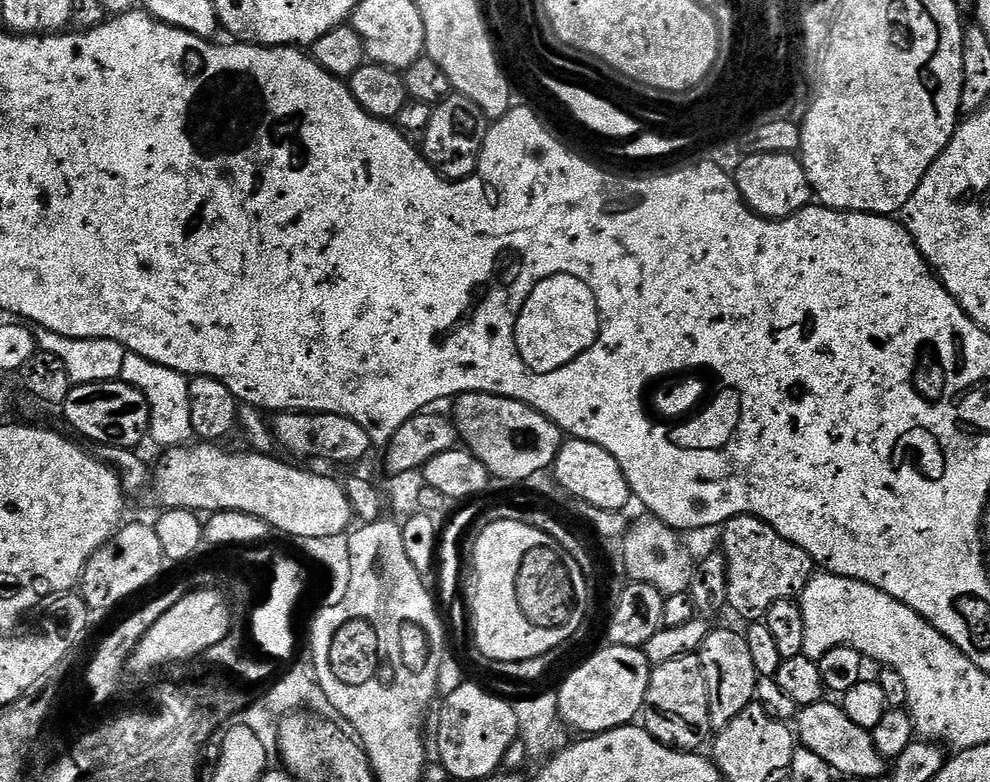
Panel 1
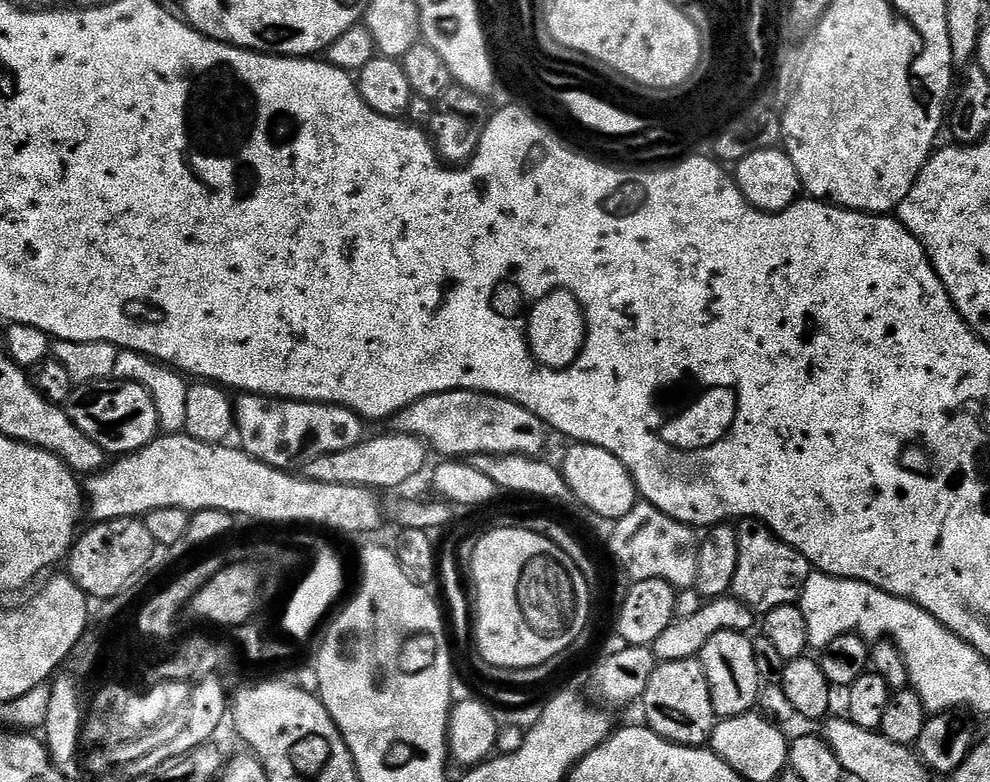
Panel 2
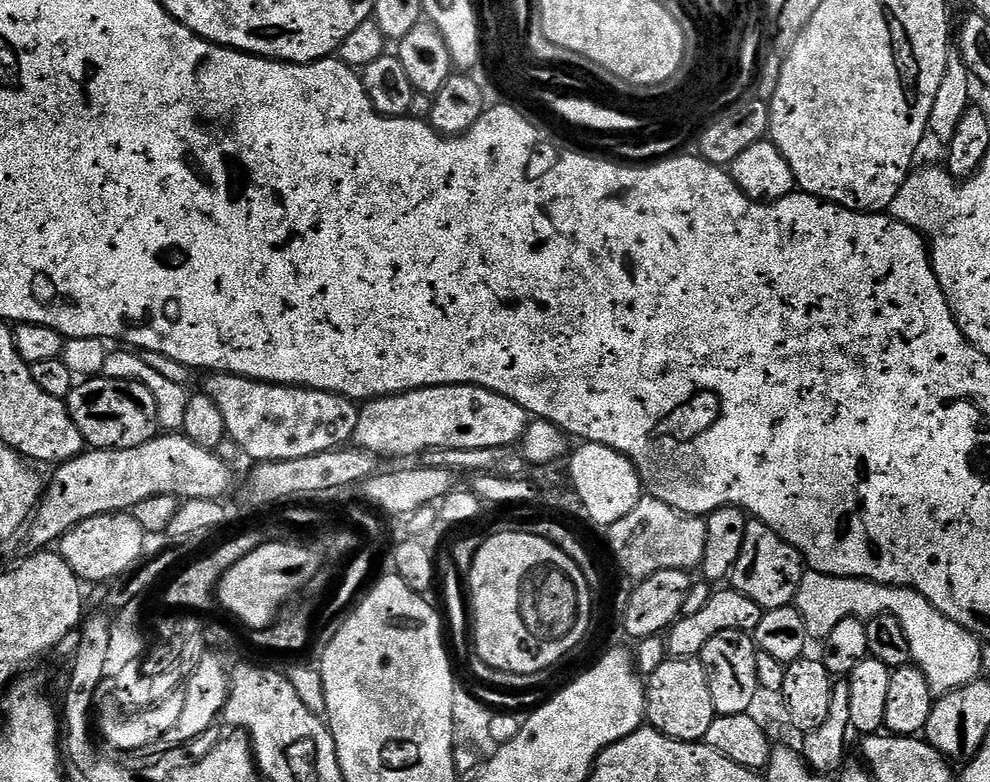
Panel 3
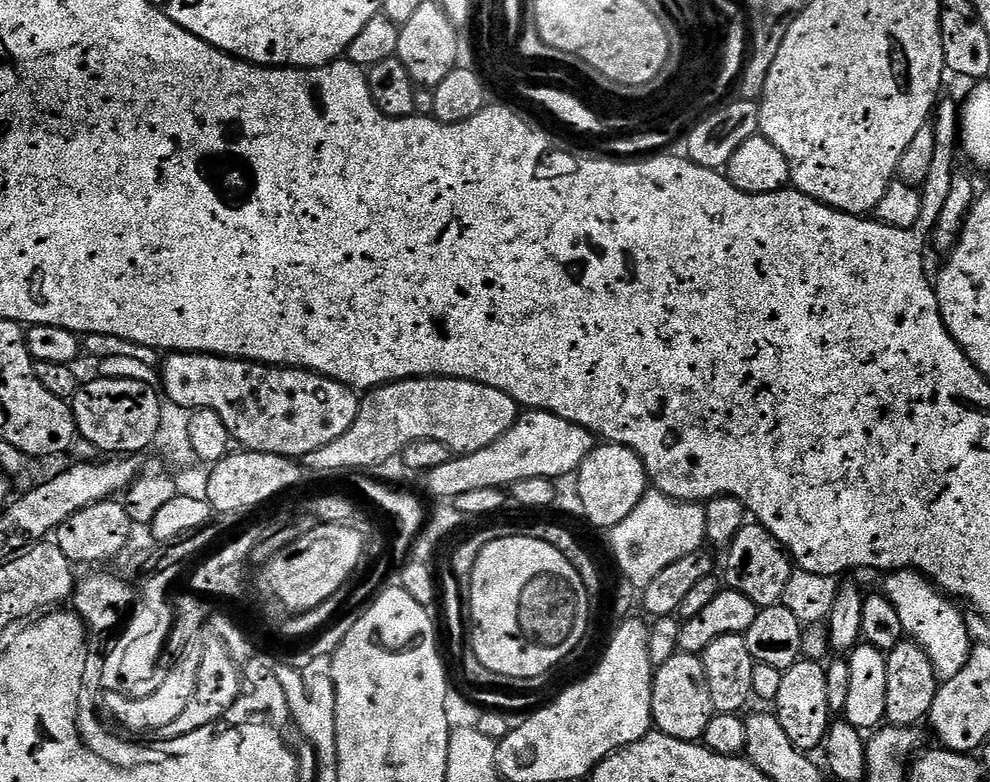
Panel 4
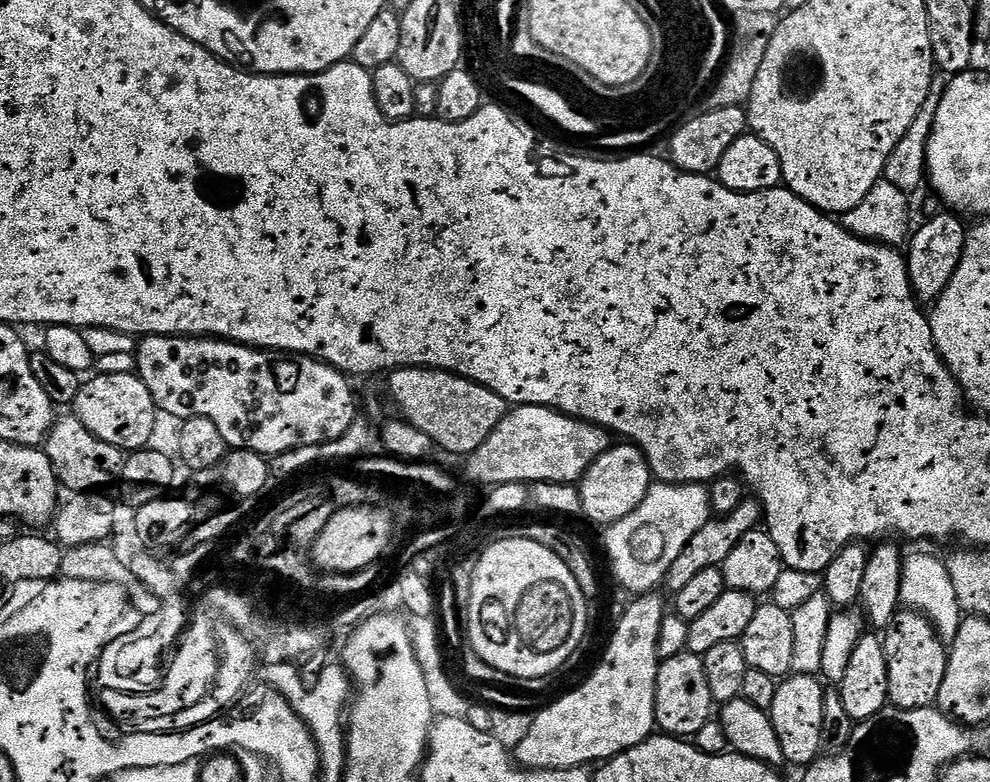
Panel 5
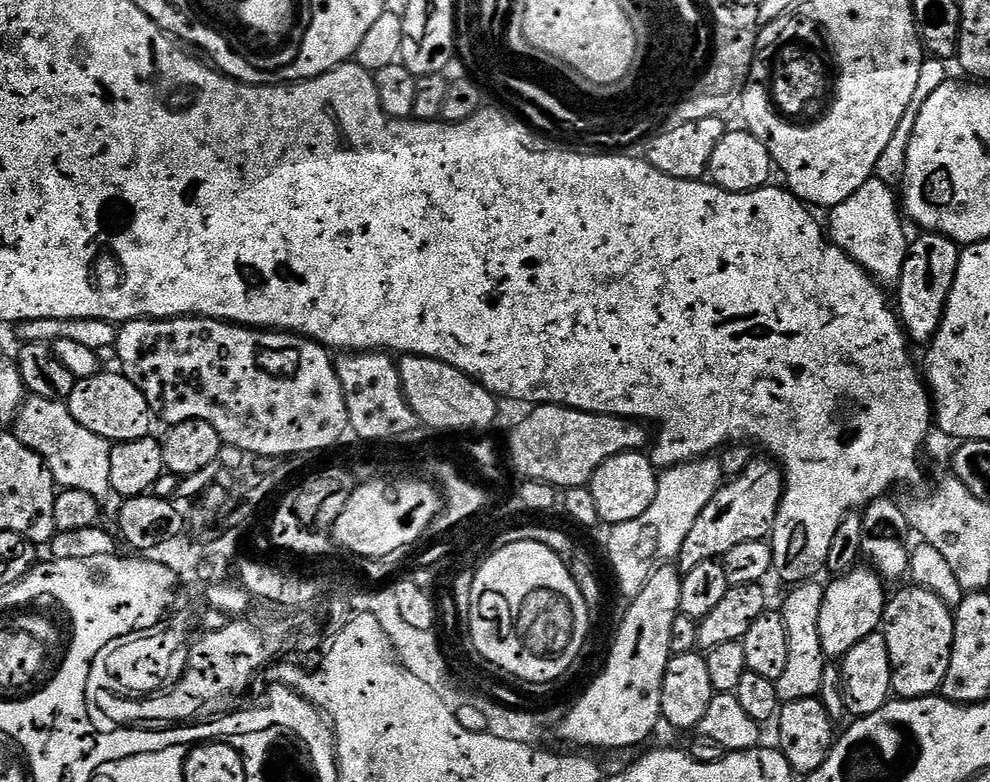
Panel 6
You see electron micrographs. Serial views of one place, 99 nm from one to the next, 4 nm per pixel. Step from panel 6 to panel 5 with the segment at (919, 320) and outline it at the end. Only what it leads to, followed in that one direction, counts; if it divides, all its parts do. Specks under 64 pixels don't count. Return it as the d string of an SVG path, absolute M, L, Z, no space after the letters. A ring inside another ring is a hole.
M940 210L928 217L929 220L917 232L915 229L911 233L906 244L908 277L912 283L912 292L920 302L939 300L946 286L950 286L954 270L958 270L958 262L962 262L964 257L964 243L968 237L966 224L965 228L963 224L965 221L956 212Z

